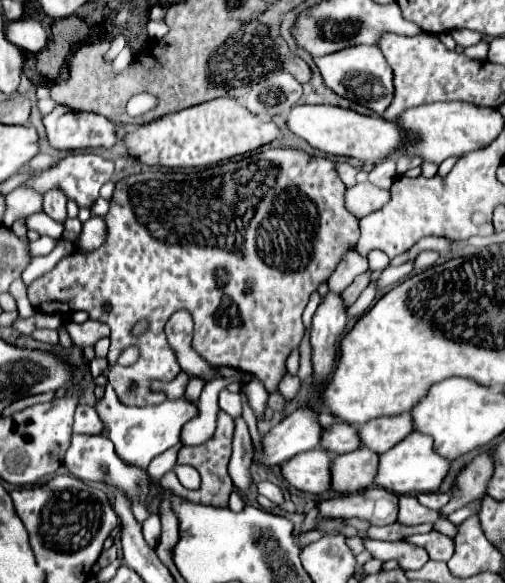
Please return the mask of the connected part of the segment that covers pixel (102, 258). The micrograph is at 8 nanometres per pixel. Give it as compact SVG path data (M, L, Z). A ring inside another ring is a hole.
M267 149L261 153L253 153L247 155L239 161L229 161L223 165L215 165L215 167L207 167L207 169L199 169L199 171L191 171L191 173L153 173L153 171L145 171L145 173L137 173L131 177L125 177L117 183L113 199L111 199L111 207L109 213L105 215L107 221L107 241L101 249L95 249L91 253L71 253L67 257L63 257L53 271L41 275L39 279L35 279L29 287L27 287L27 297L31 301L31 305L41 311L41 313L61 313L61 315L69 315L69 311L87 311L89 319L107 323L111 329L111 349L109 349L109 383L113 385L119 401L123 401L125 405L145 406L145 405L159 405L161 401L166 400L164 392L154 392L149 389L149 383L153 379L159 381L173 381L175 375L181 371L175 353L171 351L167 337L163 333L163 325L165 321L171 317L171 313L179 311L179 309L187 309L193 315L195 321L195 337L193 337L193 347L197 349L197 353L209 361L211 365L227 365L233 367L237 371L243 373L251 373L255 375L269 393L277 391L277 385L285 373L285 361L289 357L289 353L293 349L299 347L301 339L303 339L303 321L301 321L301 313L309 301L309 295L319 287L321 281L327 281L329 275L335 271L337 263L341 261L343 253L357 243L359 239L359 221L345 211L343 207L343 195L339 195L339 175L335 169L335 163L331 159L325 157L317 157L317 155L309 155L305 151L299 149ZM103 303L111 303L113 311L105 313L103 311ZM147 319L149 321L149 331L143 337L133 337L131 335L131 327L141 321ZM125 347L137 347L139 349L139 359L129 365L129 367L121 367L117 365L119 355L125 351Z

